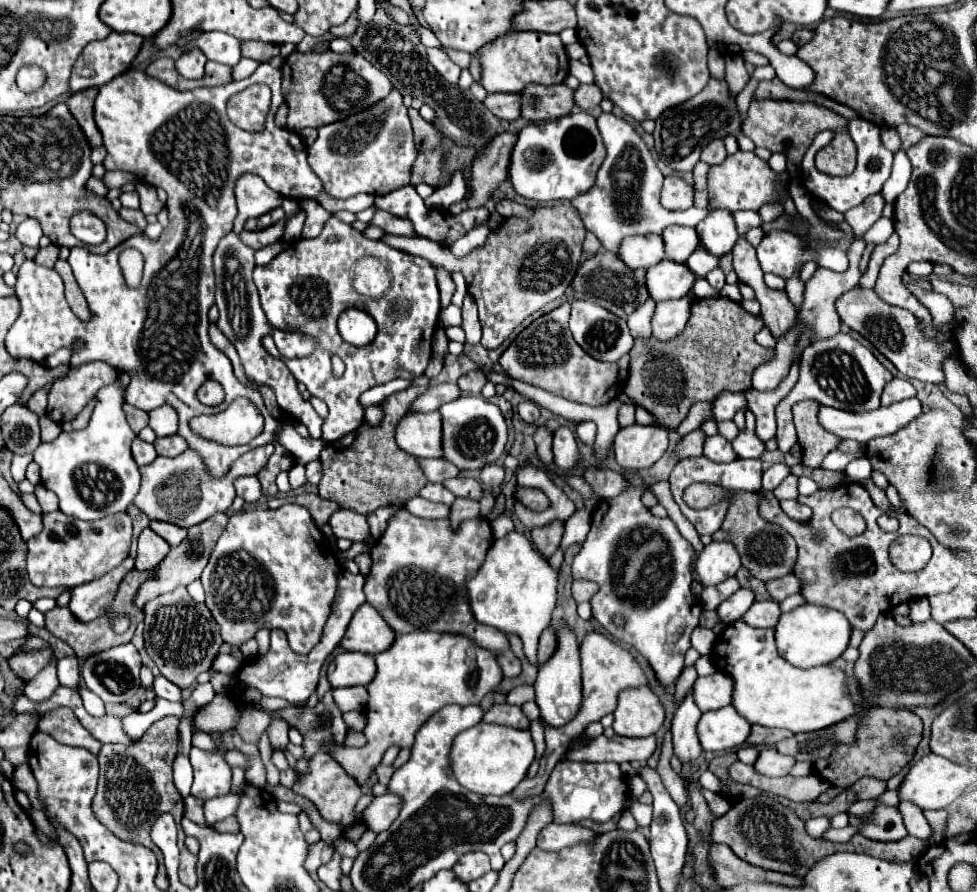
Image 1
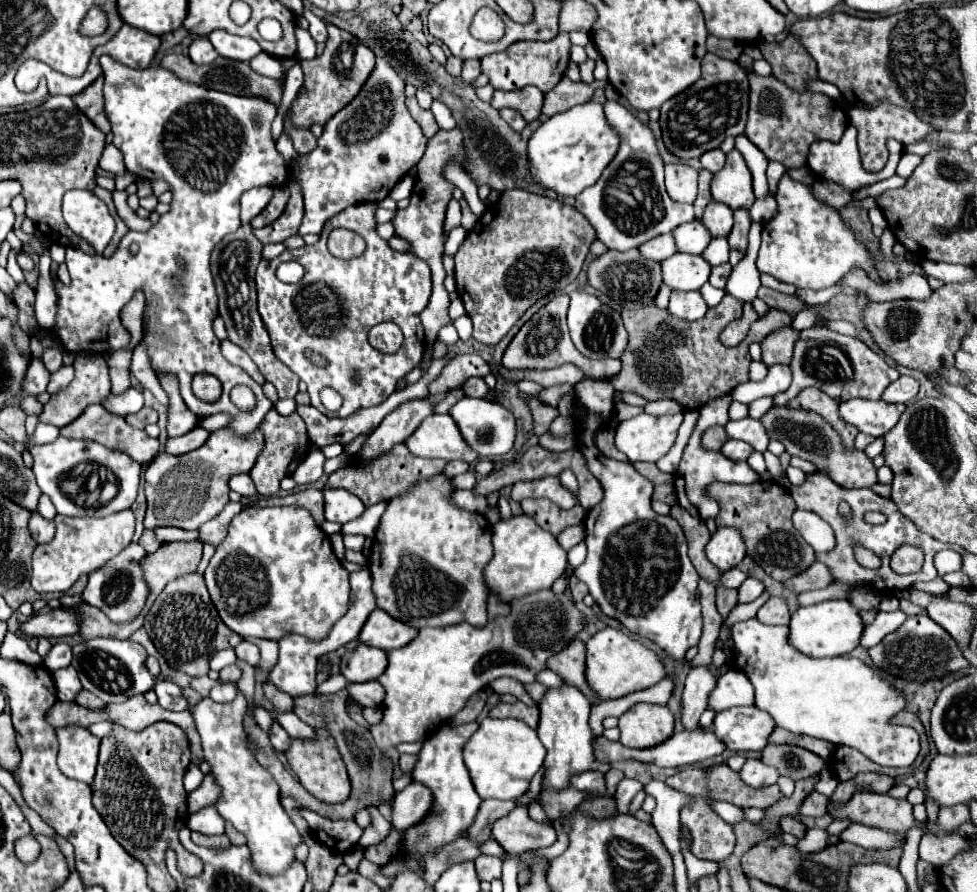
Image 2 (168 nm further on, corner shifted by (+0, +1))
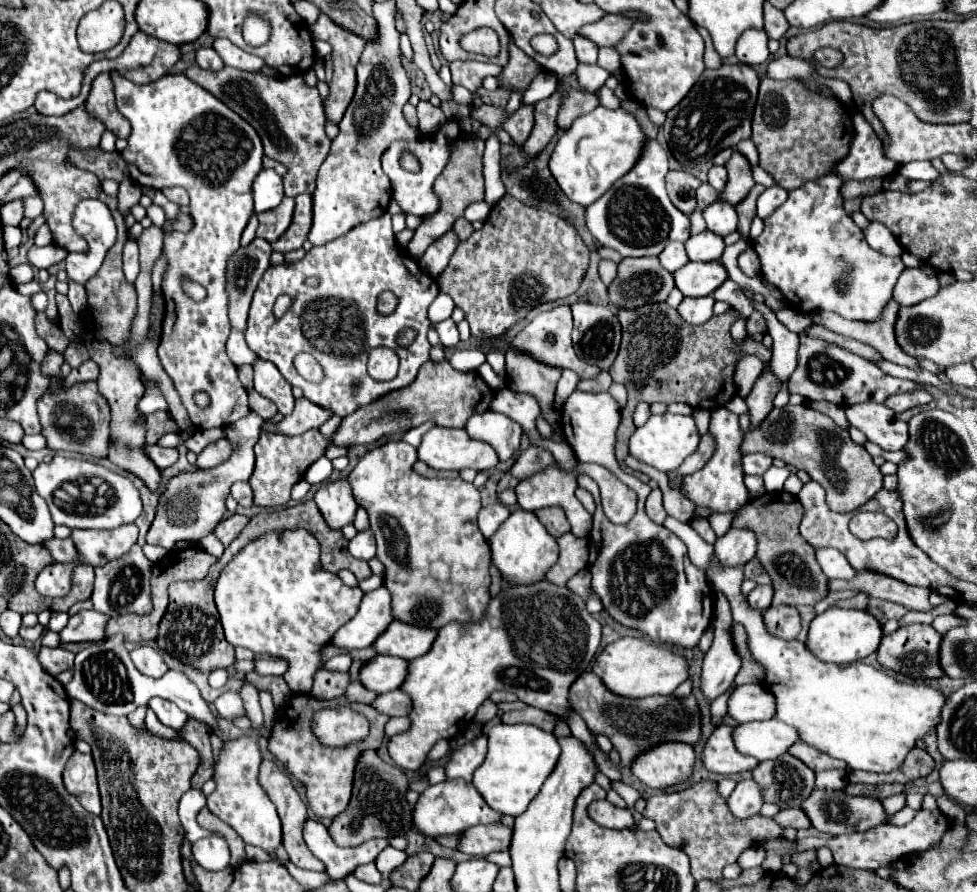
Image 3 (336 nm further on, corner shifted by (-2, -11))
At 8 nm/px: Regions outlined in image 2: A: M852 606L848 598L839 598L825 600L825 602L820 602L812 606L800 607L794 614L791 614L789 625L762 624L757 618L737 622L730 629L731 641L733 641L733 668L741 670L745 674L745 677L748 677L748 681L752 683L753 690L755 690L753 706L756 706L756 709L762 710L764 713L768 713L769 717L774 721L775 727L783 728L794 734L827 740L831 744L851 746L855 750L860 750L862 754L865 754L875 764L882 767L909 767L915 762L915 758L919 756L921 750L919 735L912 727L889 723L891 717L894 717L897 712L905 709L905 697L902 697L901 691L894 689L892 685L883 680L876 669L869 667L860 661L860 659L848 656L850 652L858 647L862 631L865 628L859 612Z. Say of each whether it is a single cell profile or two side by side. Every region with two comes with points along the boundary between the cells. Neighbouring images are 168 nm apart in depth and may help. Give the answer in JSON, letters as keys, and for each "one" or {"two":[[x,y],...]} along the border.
{"A":{"two":[[789,625],[787,642],[805,655],[811,657],[847,655]]}}

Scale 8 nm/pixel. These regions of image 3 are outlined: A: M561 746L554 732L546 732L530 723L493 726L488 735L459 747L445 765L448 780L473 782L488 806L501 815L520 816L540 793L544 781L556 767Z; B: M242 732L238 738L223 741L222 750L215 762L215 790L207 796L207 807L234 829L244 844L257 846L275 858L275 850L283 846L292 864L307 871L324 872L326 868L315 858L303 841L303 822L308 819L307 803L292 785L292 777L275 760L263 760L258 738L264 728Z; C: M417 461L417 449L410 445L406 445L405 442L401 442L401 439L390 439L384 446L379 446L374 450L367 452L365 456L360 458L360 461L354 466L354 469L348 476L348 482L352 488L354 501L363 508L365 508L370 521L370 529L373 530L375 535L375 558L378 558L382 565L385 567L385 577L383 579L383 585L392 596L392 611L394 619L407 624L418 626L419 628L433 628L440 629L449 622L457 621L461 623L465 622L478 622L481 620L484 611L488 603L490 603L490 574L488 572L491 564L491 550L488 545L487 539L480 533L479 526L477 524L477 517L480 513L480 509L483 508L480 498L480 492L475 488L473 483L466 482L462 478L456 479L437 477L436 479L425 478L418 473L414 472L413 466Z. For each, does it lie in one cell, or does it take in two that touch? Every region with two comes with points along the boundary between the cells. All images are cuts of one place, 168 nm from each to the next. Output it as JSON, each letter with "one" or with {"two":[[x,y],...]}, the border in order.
{"A":{"two":[[487,736],[485,758],[473,772],[473,781]]},"B":{"two":[[263,760],[258,767],[257,782],[278,814],[281,826],[281,845]]},"C":"one"}

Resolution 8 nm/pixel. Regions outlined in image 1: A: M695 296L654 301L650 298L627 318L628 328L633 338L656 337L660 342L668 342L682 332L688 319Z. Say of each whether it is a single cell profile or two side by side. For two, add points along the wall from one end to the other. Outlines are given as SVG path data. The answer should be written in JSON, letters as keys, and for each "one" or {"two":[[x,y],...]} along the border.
{"A":{"two":[[657,302],[650,322],[652,335]]}}

